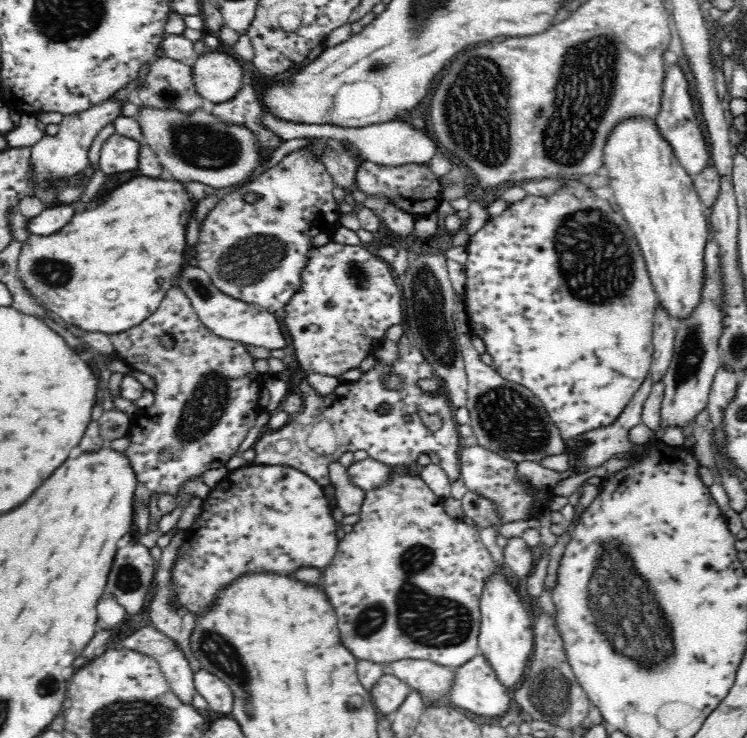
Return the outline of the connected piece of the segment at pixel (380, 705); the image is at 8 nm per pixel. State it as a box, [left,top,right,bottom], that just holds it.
[370,674,411,717]

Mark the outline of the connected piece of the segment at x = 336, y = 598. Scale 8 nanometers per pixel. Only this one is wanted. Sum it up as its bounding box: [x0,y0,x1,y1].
[320,470,498,669]

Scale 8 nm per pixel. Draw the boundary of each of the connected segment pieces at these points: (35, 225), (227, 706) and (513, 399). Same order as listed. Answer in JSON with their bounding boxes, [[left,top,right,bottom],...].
[[26,205,74,236],[194,669,234,714],[457,334,569,464]]

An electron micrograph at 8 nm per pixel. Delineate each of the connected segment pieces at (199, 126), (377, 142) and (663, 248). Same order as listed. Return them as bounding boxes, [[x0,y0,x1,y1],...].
[[136,107,260,189],[261,112,441,166],[603,116,711,320]]

